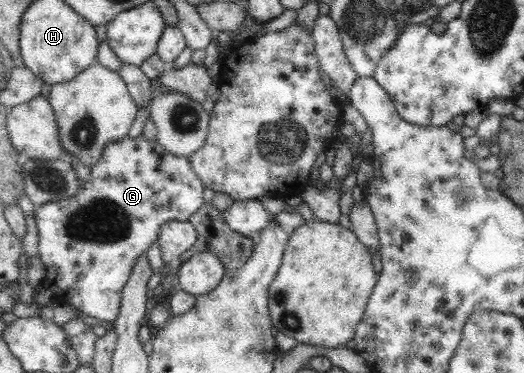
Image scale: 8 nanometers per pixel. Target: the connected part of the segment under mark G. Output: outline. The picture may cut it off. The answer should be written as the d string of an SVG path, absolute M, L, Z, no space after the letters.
M141 135L137 138L128 136L125 140L110 144L109 147L106 148L102 160L94 167L89 182L87 185L83 185L76 197L72 197L62 202L50 202L36 206L35 216L38 222L39 236L41 239L40 257L48 271L46 282L44 282L40 288L52 289L57 295L57 300L61 300L63 303L72 302L76 305L78 310L84 312L88 316L96 317L102 321L110 321L115 325L122 312L125 287L133 276L136 264L139 264L138 260L142 256L146 256L146 253L150 251L150 247L159 241L161 231L169 221L191 221L192 216L201 211L204 205L208 203L206 202L206 199L204 199L204 191L206 191L205 182L202 181L201 175L194 170L194 165L191 159L188 157L180 157L179 155L172 153L160 142L150 141L149 139L146 139L144 135Z

